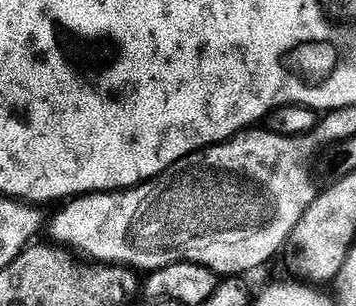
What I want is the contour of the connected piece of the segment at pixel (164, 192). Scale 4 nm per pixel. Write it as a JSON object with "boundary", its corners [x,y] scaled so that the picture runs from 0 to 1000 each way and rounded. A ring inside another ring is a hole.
{"boundary":[[[904,412],[888,431],[860,438],[843,451],[809,444],[798,471],[787,471],[784,435],[764,431],[758,441],[742,444],[736,418],[711,418],[666,438],[632,471],[601,474],[590,487],[581,487],[565,507],[570,513],[562,523],[548,520],[528,533],[497,539],[469,565],[447,575],[444,585],[413,588],[410,598],[393,601],[382,614],[360,614],[351,627],[292,627],[261,641],[222,641],[194,657],[177,676],[185,683],[143,732],[138,722],[135,758],[140,745],[143,765],[152,768],[152,781],[146,781],[149,794],[163,804],[183,804],[180,797],[188,797],[191,807],[211,810],[213,820],[233,824],[236,833],[256,837],[258,846],[278,850],[287,863],[323,863],[331,876],[368,876],[376,889],[410,889],[410,895],[430,895],[497,863],[539,863],[539,882],[545,882],[545,863],[551,863],[556,873],[610,886],[626,905],[632,905],[629,899],[663,902],[719,879],[742,853],[775,833],[792,797],[801,801],[812,788],[817,765],[843,725],[843,712],[851,709],[854,686],[865,680],[885,644],[888,611],[882,614],[876,601],[876,575],[865,536],[888,497],[888,480],[916,477],[927,464],[944,461],[955,431],[944,418],[930,425],[921,412]],[[680,585],[719,601],[733,627],[750,641],[708,637],[702,611],[674,601],[674,588]]]}

